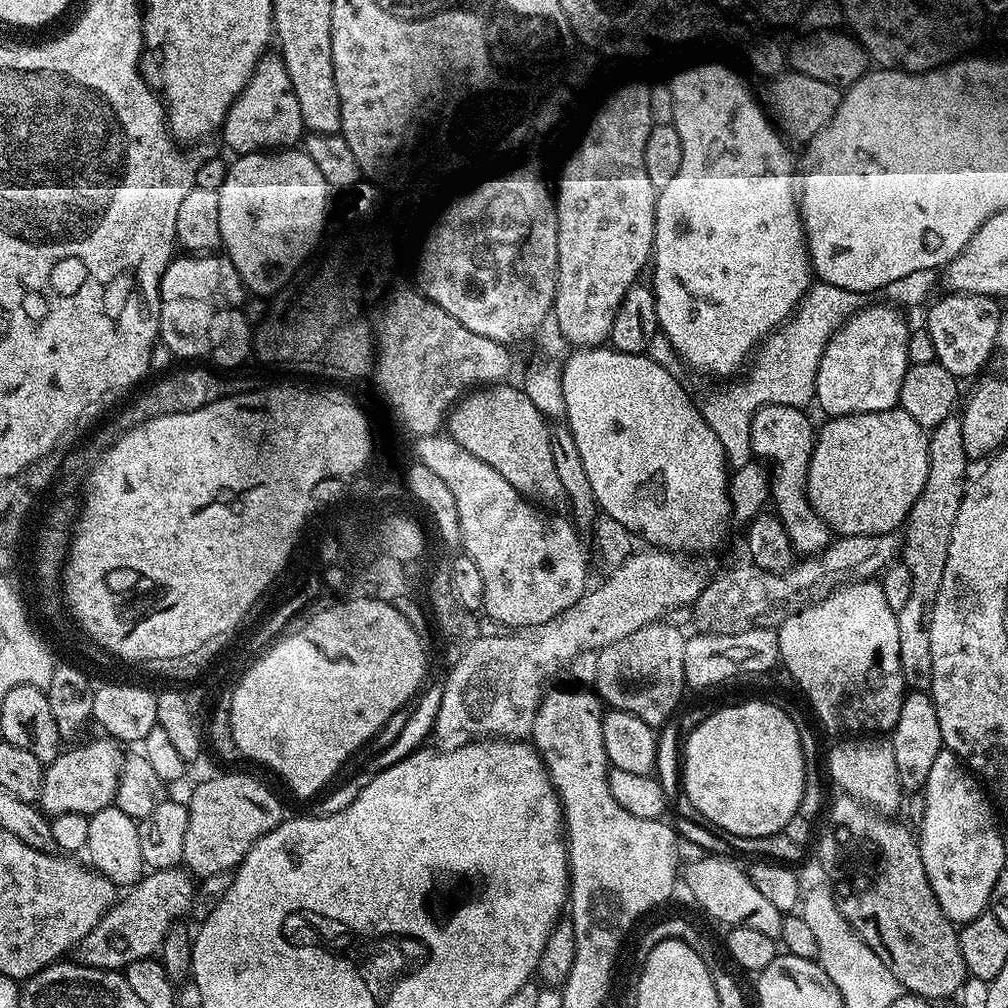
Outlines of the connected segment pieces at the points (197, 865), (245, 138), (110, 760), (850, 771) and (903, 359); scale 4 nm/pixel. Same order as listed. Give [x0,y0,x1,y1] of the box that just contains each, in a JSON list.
[[183,772,286,878],[222,55,305,154],[38,738,122,818],[826,738,904,815],[815,302,910,417]]

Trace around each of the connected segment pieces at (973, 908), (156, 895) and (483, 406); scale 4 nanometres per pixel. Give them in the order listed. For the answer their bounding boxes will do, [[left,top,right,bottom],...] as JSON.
[[918,750,1006,926],[75,867,196,970],[446,382,569,513]]

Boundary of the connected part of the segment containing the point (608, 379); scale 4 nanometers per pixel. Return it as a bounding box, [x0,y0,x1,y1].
[561,346,732,554]

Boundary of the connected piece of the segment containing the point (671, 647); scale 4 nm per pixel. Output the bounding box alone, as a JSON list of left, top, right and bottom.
[594,623,690,730]

